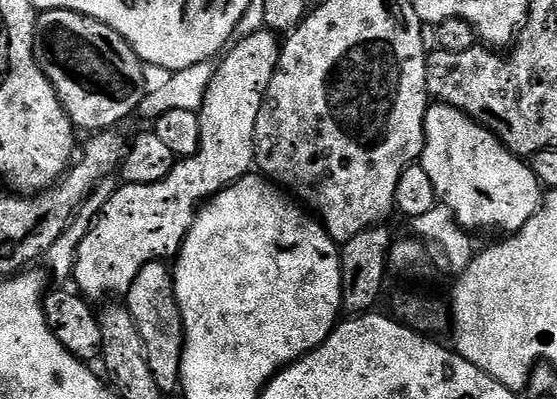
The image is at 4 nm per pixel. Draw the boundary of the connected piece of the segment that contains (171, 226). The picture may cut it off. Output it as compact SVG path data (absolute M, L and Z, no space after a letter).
M265 27L225 50L198 113L200 147L196 155L181 158L160 183L123 184L116 189L79 247L72 278L77 292L94 303L109 293L126 294L140 275L140 267L150 261L177 258L199 206L255 168L256 119L281 54L279 38Z

